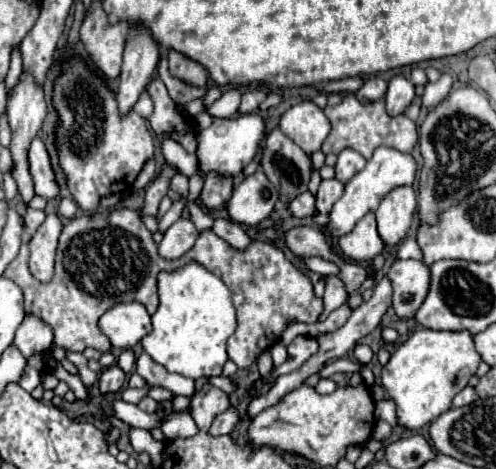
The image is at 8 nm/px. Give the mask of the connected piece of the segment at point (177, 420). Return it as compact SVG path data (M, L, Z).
M188 412L184 414L170 414L162 420L162 432L164 432L164 438L170 440L170 438L190 438L198 432L198 428L194 426L194 420L190 418Z

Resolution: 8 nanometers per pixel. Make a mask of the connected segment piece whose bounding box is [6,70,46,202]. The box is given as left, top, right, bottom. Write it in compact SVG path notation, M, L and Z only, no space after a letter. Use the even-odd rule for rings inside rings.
M26 70L20 74L18 84L12 88L8 108L6 108L6 116L8 116L10 128L12 128L12 144L10 144L10 152L12 152L12 158L14 158L12 176L18 182L18 190L20 190L20 196L24 198L24 202L30 202L32 196L34 196L34 182L30 178L30 170L28 170L28 162L26 162L26 146L30 144L30 138L34 138L38 134L38 130L42 128L42 122L46 118L46 102L44 102L42 86Z

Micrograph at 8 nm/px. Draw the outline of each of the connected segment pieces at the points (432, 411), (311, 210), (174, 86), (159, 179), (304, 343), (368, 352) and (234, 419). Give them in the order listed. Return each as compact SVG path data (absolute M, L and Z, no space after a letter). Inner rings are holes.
M416 330L412 336L392 354L382 368L382 386L390 400L396 404L398 426L418 430L430 424L434 418L452 408L452 398L468 386L470 376L476 374L480 354L474 348L470 332L436 332Z
M304 192L300 196L296 196L290 204L288 204L292 216L296 218L306 218L306 216L314 216L316 214L316 206L314 206L314 196L310 192Z
M162 58L160 64L158 64L158 76L160 76L162 82L166 84L170 96L172 96L180 106L184 106L186 102L190 102L190 100L194 100L194 98L204 98L204 94L206 94L206 88L186 84L186 82L182 82L180 78L172 76L172 74L168 72L168 60L166 60L166 58Z
M166 164L160 174L152 180L152 184L146 188L146 204L142 208L142 214L150 214L150 216L156 216L158 212L158 204L162 200L162 196L166 196L168 188L170 188L170 180L172 176L178 174L178 170L170 164Z
M298 336L290 346L288 346L288 358L282 366L274 368L270 380L282 376L282 374L290 374L294 370L298 370L312 354L318 352L318 342L314 338L308 338L308 336Z
M357 344L354 348L354 357L362 366L365 366L371 361L373 352L367 345Z
M230 406L226 412L222 412L222 414L218 414L218 416L214 418L214 422L212 422L212 426L210 426L210 434L214 434L214 436L230 434L232 428L238 424L238 420L240 420L238 410L236 410L234 406Z

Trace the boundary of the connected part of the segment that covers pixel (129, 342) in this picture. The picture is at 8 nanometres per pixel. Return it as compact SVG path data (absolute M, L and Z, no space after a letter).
M120 302L100 316L98 328L110 338L112 348L126 350L150 332L150 314L138 302Z

